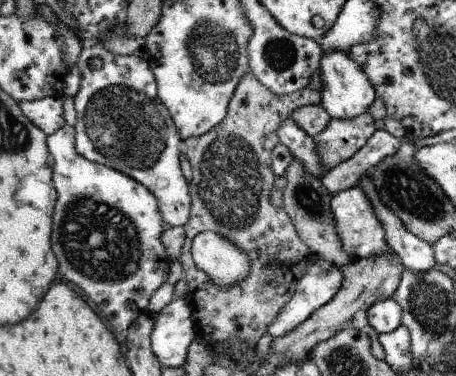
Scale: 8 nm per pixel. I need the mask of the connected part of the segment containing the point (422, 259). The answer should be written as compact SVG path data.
M365 174L359 180L359 188L368 193L369 200L372 201L373 210L380 217L381 224L384 225L385 236L388 246L399 258L404 268L411 268L413 272L429 272L435 267L435 257L432 244L427 244L424 240L417 238L405 228L405 222L399 220L397 214L389 210L389 204L383 204L383 198L377 194L375 184L369 174Z

